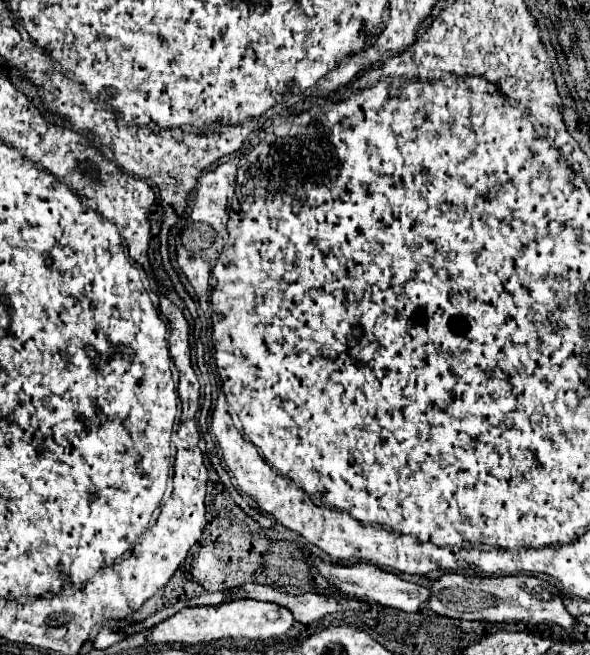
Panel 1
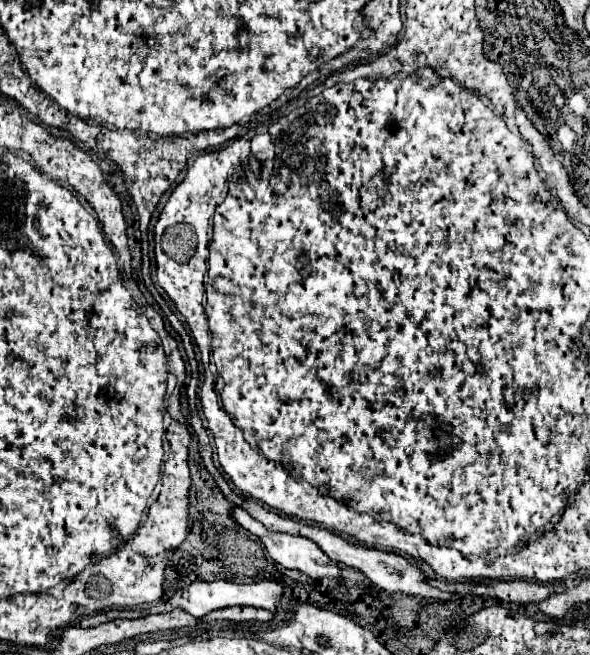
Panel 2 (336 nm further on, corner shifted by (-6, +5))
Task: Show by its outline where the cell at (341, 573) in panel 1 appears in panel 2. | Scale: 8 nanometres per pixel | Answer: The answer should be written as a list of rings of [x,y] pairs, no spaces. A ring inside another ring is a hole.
[[[233,506],[231,516],[233,516],[233,520],[237,520],[237,524],[239,524],[241,528],[245,528],[245,530],[251,532],[251,534],[255,534],[255,536],[263,542],[265,550],[269,552],[269,556],[271,556],[277,564],[281,564],[281,566],[285,566],[285,568],[295,568],[295,570],[299,570],[299,572],[303,572],[303,574],[307,574],[307,576],[311,576],[311,578],[337,578],[337,576],[341,574],[337,562],[329,560],[329,558],[317,548],[317,544],[313,544],[313,540],[303,538],[303,536],[293,536],[293,534],[271,532],[271,530],[267,530],[263,524],[257,524],[257,520],[253,520],[241,506]]]

